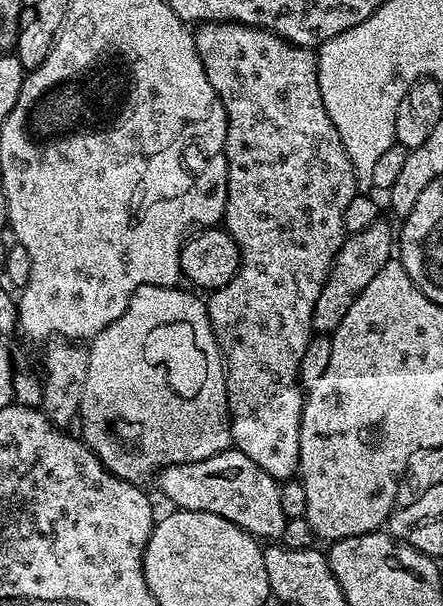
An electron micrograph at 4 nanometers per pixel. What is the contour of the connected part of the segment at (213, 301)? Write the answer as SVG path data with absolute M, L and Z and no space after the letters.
M205 22L200 25L201 29L196 29L195 39L197 42L197 53L203 62L203 70L207 74L207 78L211 82L211 86L215 90L215 94L223 102L225 113L227 114L227 138L225 139L224 155L227 158L227 166L229 167L229 185L227 186L227 202L225 203L225 214L223 217L223 227L226 232L231 234L231 238L239 246L241 251L241 265L235 274L235 278L231 278L231 282L227 286L216 289L212 293L213 297L208 297L207 307L209 309L209 321L213 327L213 336L217 339L217 347L221 349L223 363L225 365L225 389L229 395L229 429L233 435L232 447L236 451L247 454L247 458L251 458L251 462L255 462L255 466L259 466L263 470L267 470L267 474L271 474L278 482L284 482L298 475L301 467L301 459L299 458L299 430L301 429L301 412L305 409L305 396L303 389L299 383L299 362L303 358L303 354L307 350L313 331L313 311L315 310L315 302L319 302L319 290L323 290L323 282L327 278L327 274L333 265L333 259L337 256L337 251L341 249L341 241L345 239L347 233L343 226L343 210L347 210L348 204L353 196L358 195L359 189L357 186L357 176L353 172L351 166L351 158L347 158L347 150L343 146L343 142L339 138L339 130L335 130L335 126L331 122L331 118L327 114L327 110L323 106L323 94L319 90L319 78L317 77L317 57L308 48L300 48L298 44L290 44L289 41L278 36L276 32L267 32L263 28L254 28L247 24L231 24L228 22Z

